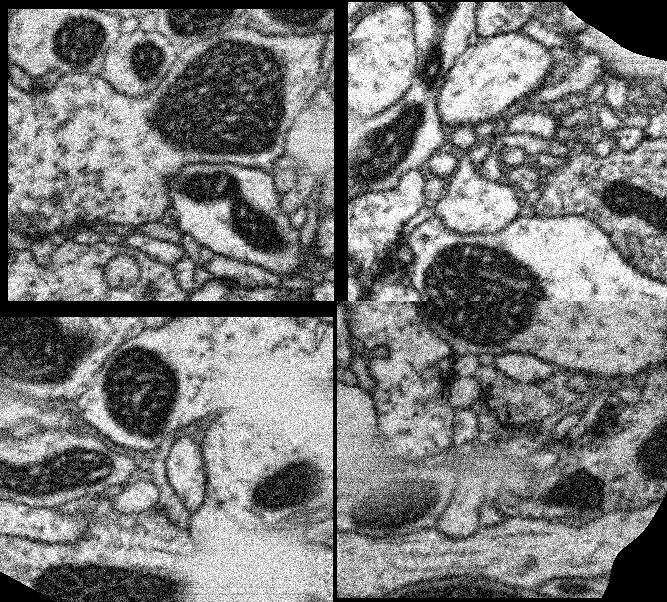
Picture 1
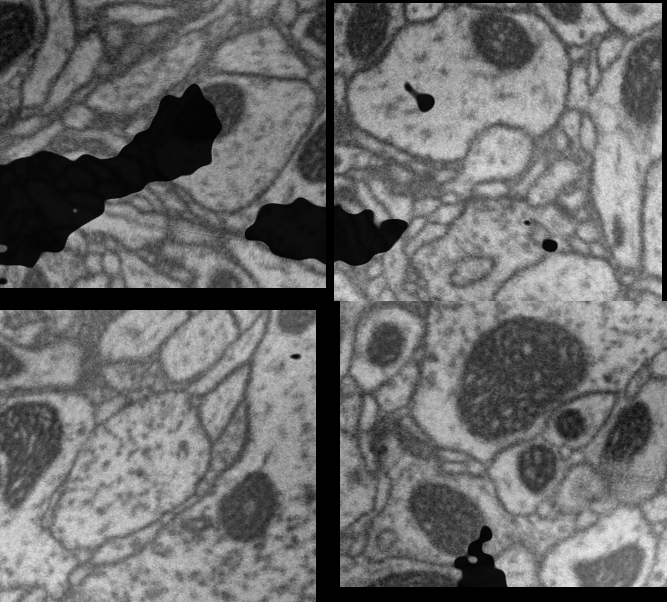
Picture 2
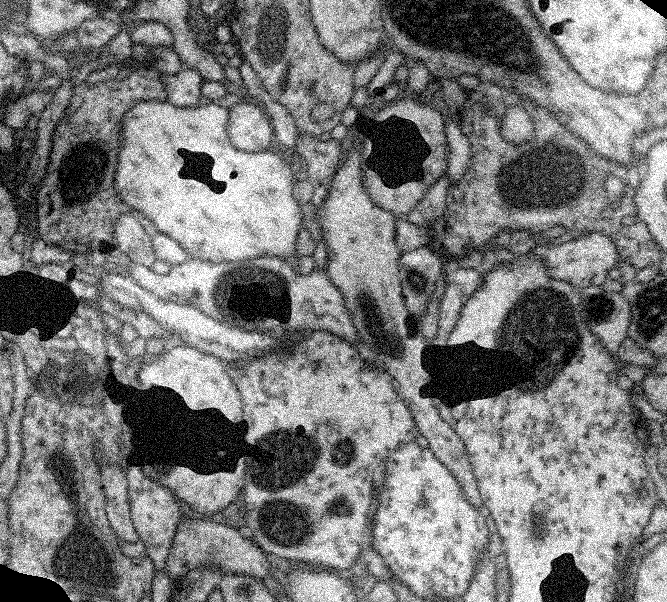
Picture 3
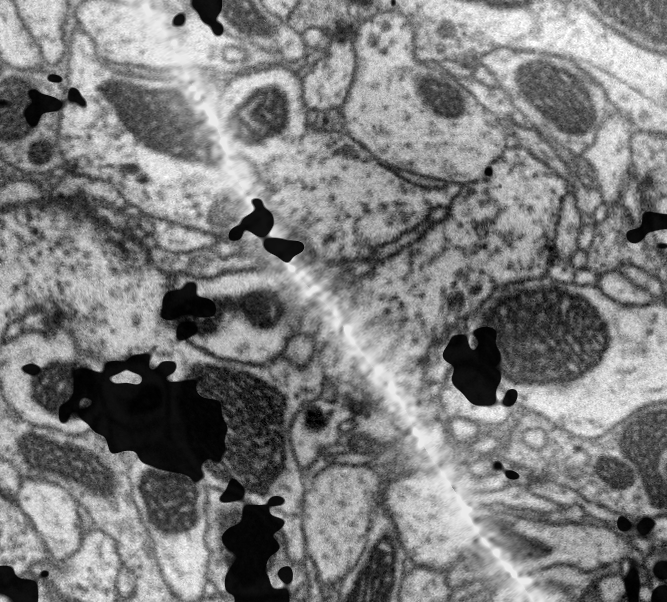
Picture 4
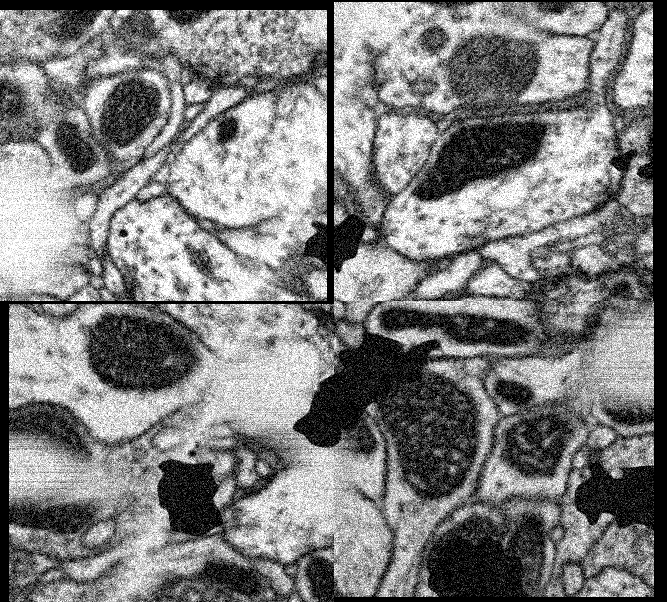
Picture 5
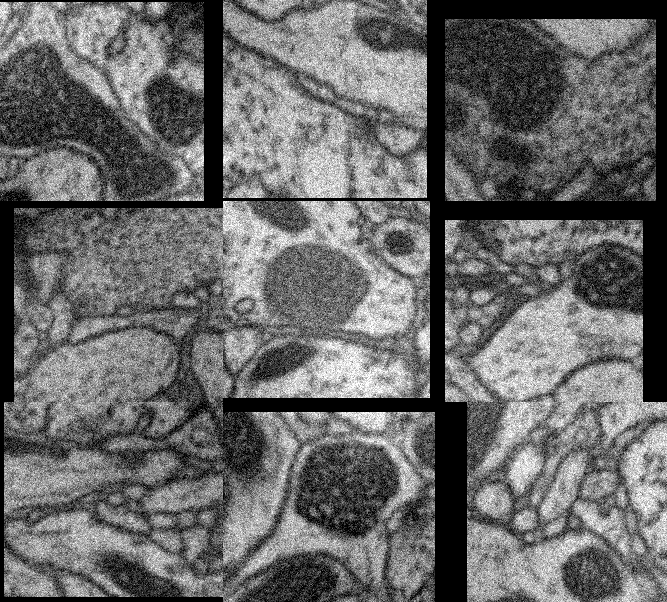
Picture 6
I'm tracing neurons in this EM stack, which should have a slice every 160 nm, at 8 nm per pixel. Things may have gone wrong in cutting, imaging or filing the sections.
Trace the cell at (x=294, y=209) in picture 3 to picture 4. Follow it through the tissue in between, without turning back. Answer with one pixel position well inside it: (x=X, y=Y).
(x=619, y=359)

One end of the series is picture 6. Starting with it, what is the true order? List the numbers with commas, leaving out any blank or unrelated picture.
6, 5, 4, 1, 2, 3

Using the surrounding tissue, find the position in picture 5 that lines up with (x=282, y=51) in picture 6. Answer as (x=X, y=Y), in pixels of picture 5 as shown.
(x=248, y=257)

